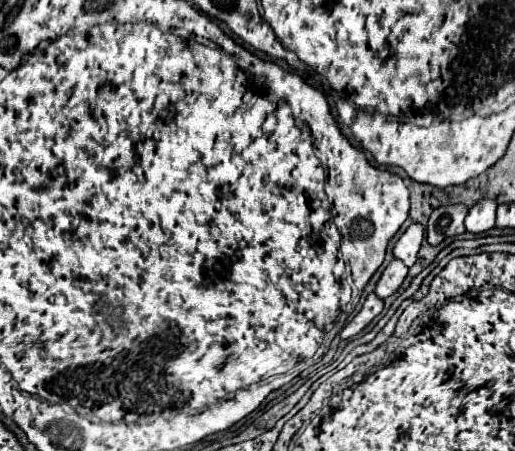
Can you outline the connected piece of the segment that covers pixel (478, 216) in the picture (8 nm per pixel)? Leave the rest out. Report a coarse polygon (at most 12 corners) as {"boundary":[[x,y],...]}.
{"boundary":[[480,199],[466,215],[466,231],[484,233],[496,223],[494,199]]}

